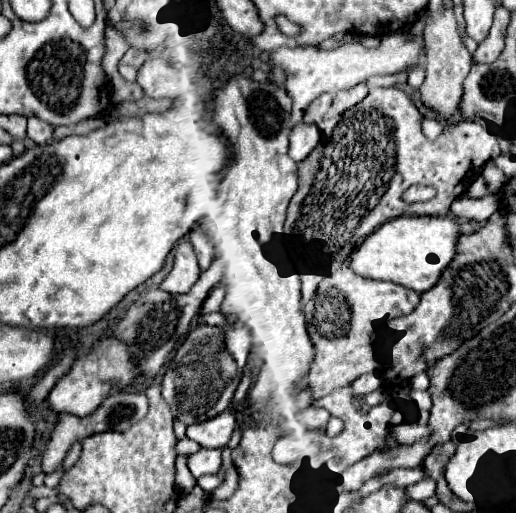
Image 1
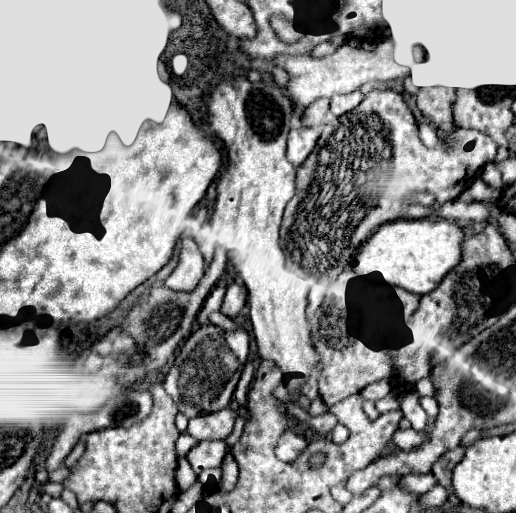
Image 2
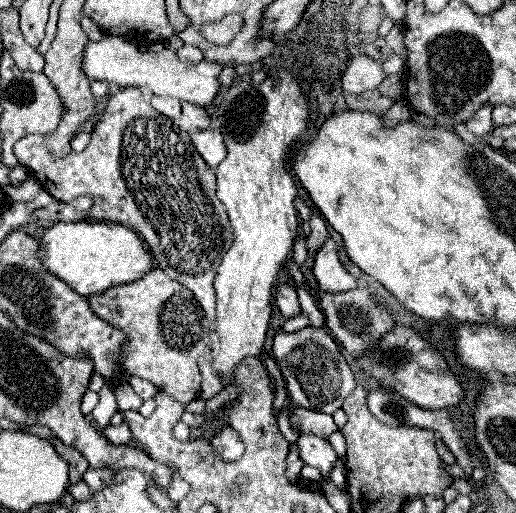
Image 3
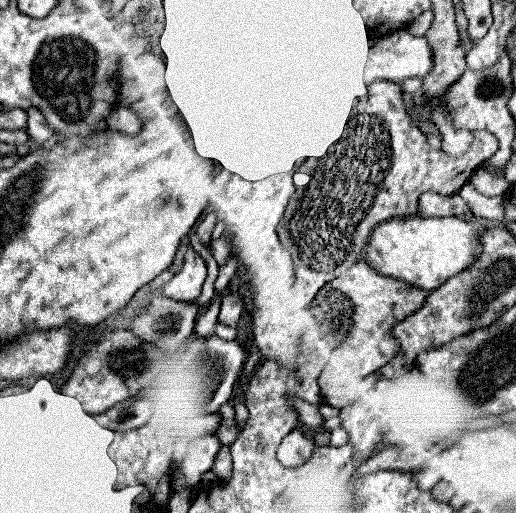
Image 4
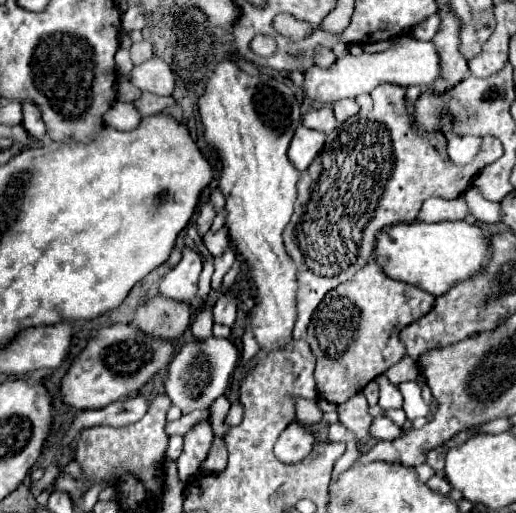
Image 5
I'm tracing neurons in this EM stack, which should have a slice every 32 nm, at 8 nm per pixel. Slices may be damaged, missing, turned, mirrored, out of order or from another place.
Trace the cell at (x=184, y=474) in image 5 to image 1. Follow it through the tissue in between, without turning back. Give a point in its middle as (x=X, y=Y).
(x=208, y=462)

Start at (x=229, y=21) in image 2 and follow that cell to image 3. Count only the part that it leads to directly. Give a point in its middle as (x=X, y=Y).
(x=278, y=19)

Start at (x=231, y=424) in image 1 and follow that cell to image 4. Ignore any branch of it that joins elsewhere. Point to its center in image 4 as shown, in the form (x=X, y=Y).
(x=207, y=424)

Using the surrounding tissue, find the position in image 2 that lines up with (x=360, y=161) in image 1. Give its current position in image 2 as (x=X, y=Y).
(x=357, y=165)

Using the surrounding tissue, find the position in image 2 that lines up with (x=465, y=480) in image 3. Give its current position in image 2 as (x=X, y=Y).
(x=55, y=482)

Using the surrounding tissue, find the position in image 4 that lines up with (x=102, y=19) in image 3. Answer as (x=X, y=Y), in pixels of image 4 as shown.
(x=409, y=14)

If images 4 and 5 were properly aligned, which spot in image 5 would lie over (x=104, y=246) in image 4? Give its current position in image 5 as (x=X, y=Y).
(x=100, y=241)

